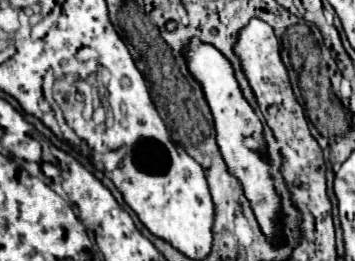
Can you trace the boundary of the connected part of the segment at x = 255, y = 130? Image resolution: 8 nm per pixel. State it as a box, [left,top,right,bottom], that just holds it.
[184,44,280,240]

